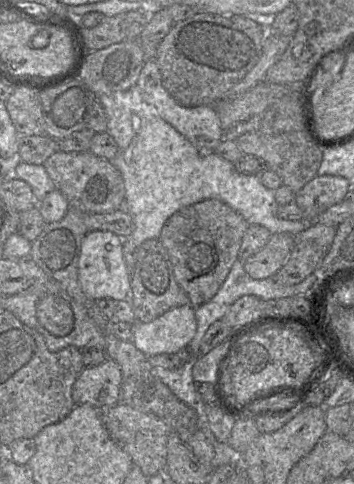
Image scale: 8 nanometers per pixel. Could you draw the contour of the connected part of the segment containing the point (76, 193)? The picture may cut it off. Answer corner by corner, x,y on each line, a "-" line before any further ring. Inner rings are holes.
56,151
45,162
50,179
69,202
69,209
83,213
102,214
123,208
125,187
121,173
111,161
97,157
89,151
68,153

